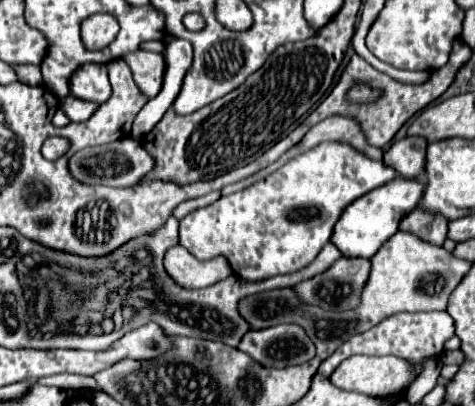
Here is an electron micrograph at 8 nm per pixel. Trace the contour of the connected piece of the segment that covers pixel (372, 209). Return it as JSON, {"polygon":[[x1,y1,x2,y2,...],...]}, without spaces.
{"polygon":[[398,177,362,195,362,199,356,199,354,203,350,203,350,207,346,207,346,211,342,213,342,219,338,219,336,223,336,229,330,241,338,247,338,251,342,251,344,257,372,257,380,249,380,245,398,231,400,219,408,215,412,209,416,209,416,203,420,201,422,191,424,191,422,183,414,179]]}

